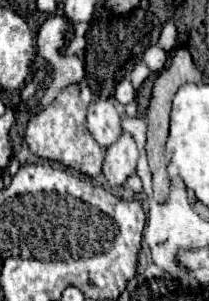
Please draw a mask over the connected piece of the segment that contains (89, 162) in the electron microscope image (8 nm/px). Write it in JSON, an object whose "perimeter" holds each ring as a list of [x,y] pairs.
{"perimeter":[[[86,82],[74,84],[74,92],[64,90],[48,108],[44,108],[38,116],[32,116],[28,122],[26,130],[26,142],[32,150],[32,154],[48,160],[58,160],[70,168],[76,168],[78,172],[84,172],[88,176],[98,176],[102,168],[102,158],[100,158],[100,146],[96,140],[90,136],[86,128],[86,108],[94,100],[92,90],[88,88]]]}

